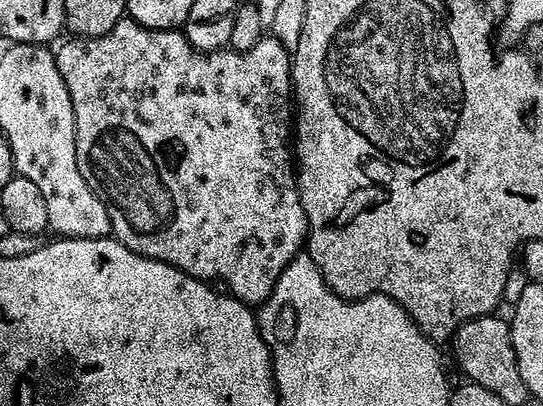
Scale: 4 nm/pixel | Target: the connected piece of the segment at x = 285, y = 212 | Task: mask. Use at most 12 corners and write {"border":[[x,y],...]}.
{"border":[[54,49],[114,239],[248,306],[307,239],[293,59]]}

